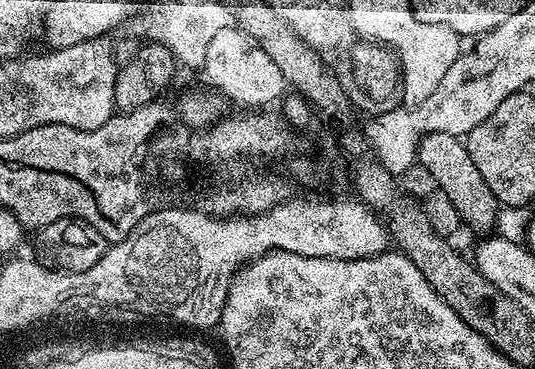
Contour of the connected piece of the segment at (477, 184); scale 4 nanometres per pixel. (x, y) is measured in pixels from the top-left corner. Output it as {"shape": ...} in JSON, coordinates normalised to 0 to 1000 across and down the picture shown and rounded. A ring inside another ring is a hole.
{"shape":[[[798,360],[785,379],[781,442],[811,474],[817,512],[834,526],[841,550],[849,550],[862,602],[873,618],[877,610],[882,621],[918,623],[925,612],[931,569],[927,531],[916,507],[908,507],[908,485],[901,485],[893,453],[886,453],[886,431],[879,431],[879,409],[862,374],[832,360]]]}

